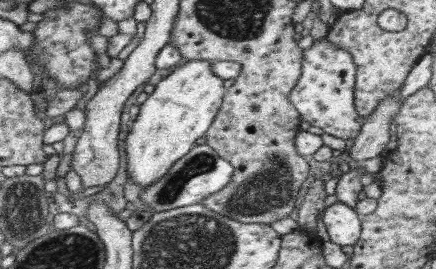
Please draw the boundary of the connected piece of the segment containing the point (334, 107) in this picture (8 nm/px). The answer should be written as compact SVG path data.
M327 38L315 40L309 50L303 52L302 74L290 93L290 102L300 113L300 118L311 126L343 140L354 140L365 120L355 109L355 84L356 65L351 54L339 49Z

